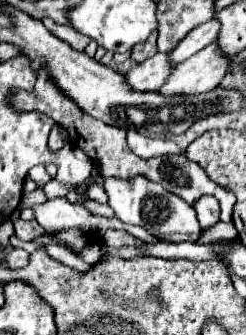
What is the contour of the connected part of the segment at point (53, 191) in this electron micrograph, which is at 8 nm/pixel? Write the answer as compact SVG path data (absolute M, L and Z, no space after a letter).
M55 179L45 184L42 189L48 199L56 197L65 197L68 192L74 191L77 185L63 184Z

